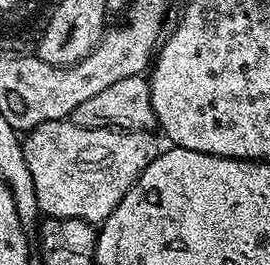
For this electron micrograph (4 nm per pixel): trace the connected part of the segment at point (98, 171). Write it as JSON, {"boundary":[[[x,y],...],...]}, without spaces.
{"boundary":[[[69,118],[44,121],[44,125],[25,132],[24,161],[28,161],[43,216],[102,224],[112,209],[124,201],[124,193],[138,183],[140,173],[159,155],[160,147],[154,144],[154,137],[148,131],[77,127]]]}

